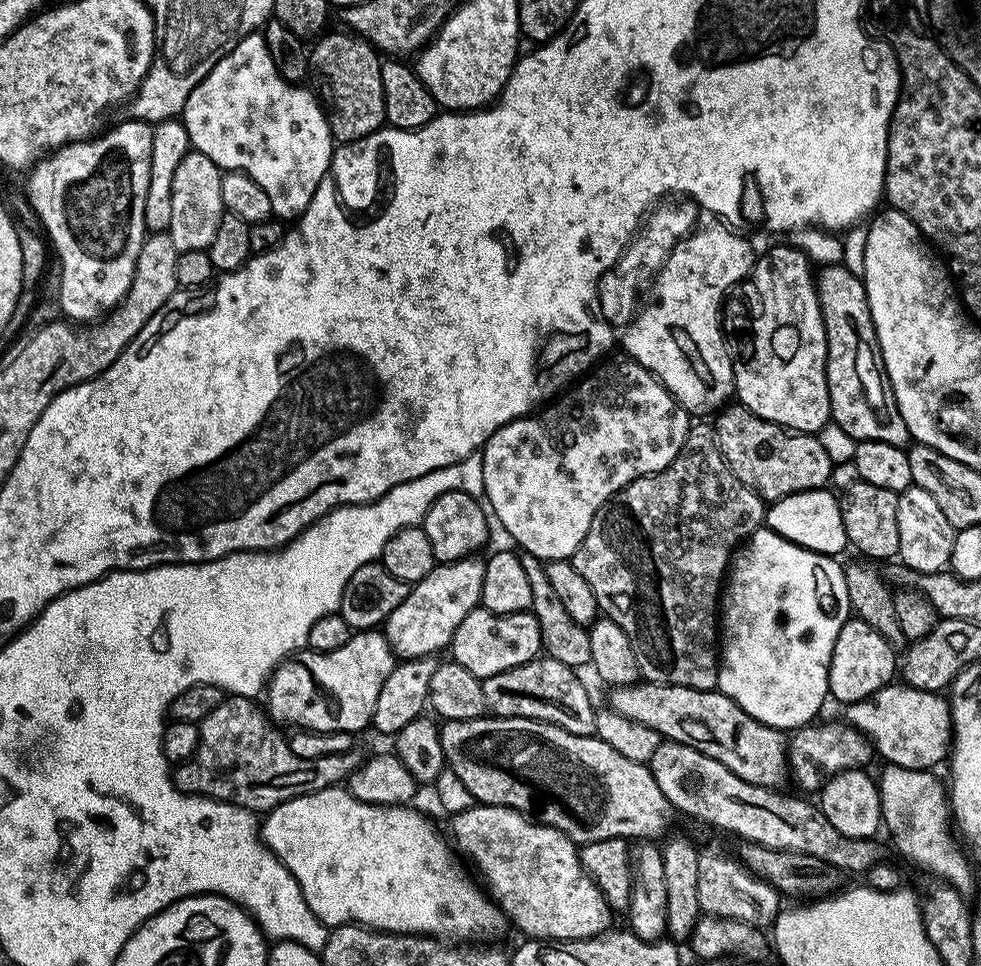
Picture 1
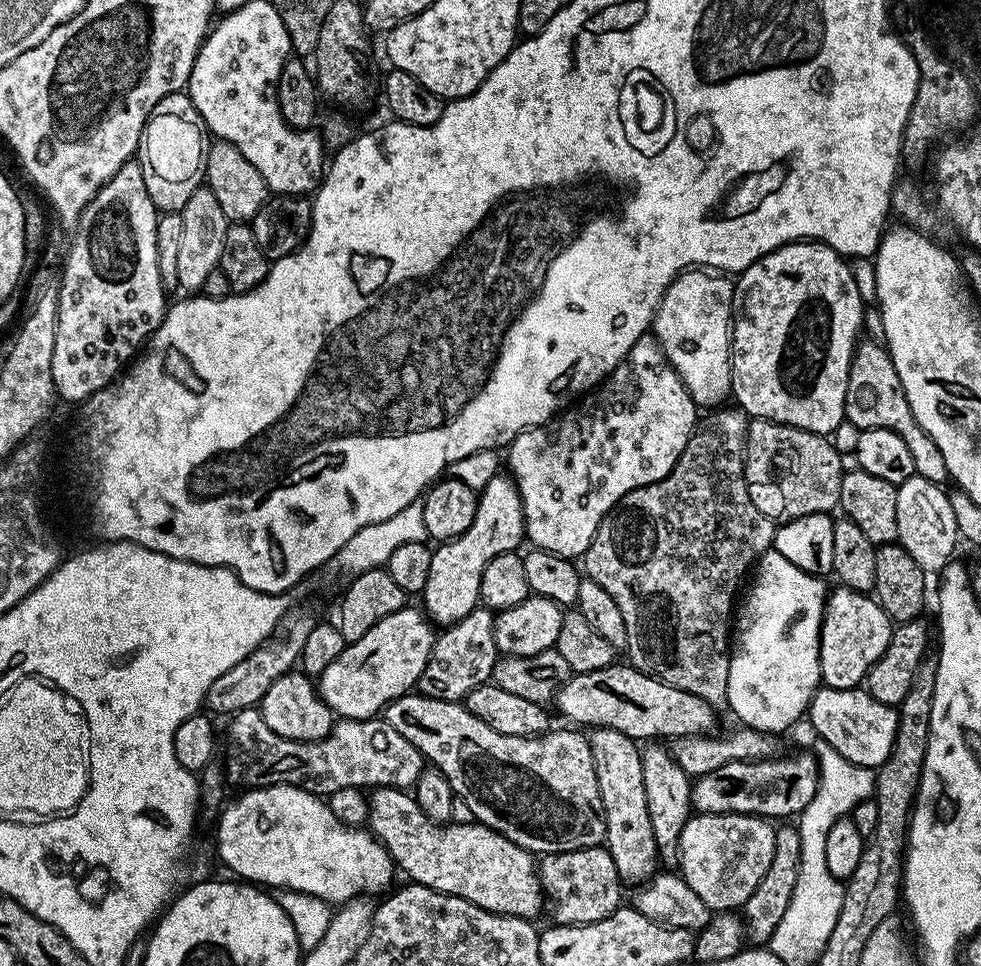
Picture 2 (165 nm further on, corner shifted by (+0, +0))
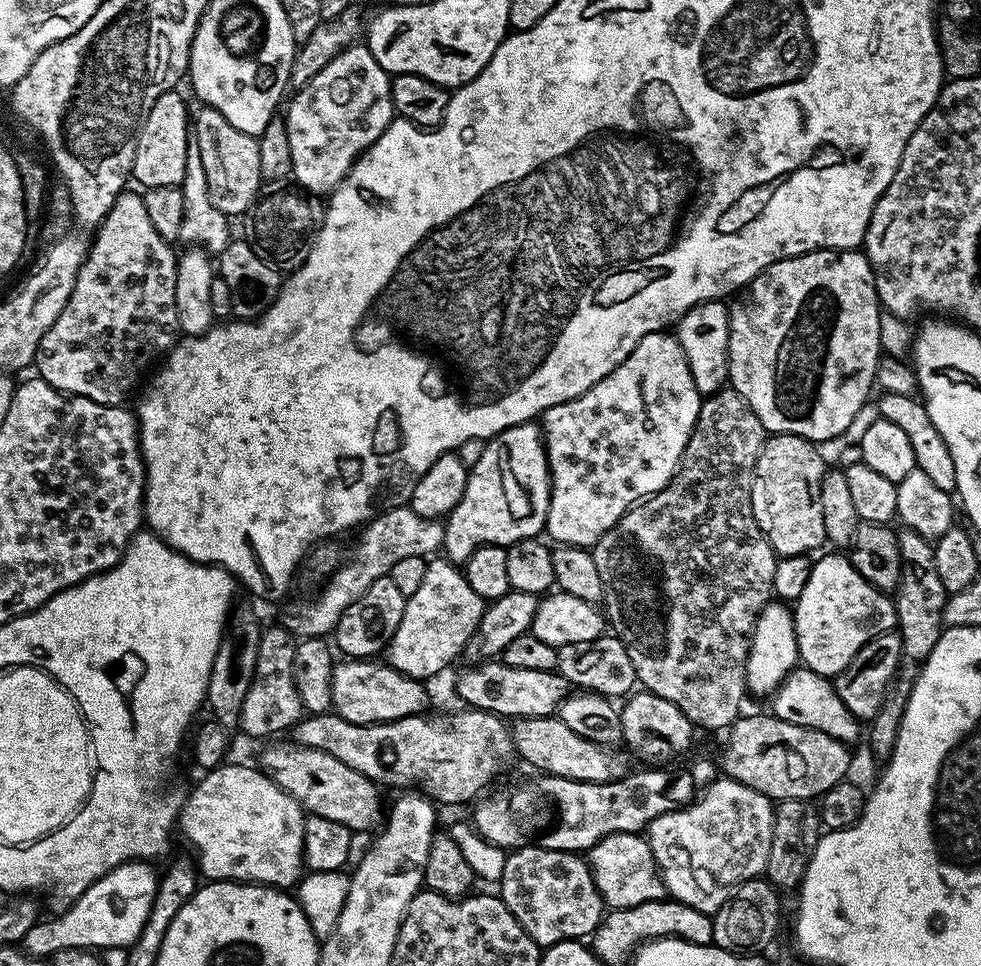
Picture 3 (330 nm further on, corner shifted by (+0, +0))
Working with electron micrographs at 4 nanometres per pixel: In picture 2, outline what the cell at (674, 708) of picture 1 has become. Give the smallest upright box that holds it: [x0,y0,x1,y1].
[554,662,718,742]

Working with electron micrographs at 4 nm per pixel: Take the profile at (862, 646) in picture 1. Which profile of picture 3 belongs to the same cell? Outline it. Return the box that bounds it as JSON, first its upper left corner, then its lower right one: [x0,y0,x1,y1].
[794,554,896,678]

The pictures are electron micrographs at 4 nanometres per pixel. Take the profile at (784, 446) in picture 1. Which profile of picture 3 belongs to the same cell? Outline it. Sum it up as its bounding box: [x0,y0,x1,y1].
[752,432,826,557]

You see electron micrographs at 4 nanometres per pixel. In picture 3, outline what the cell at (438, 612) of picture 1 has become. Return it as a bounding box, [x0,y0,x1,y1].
[443,423,552,566]

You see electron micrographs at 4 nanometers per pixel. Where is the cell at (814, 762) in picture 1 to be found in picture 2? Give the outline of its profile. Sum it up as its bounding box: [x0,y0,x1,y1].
[692,751,820,817]

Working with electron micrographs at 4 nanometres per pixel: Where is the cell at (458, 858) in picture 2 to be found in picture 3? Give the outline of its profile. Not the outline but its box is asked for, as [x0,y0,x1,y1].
[258,742,381,834]

